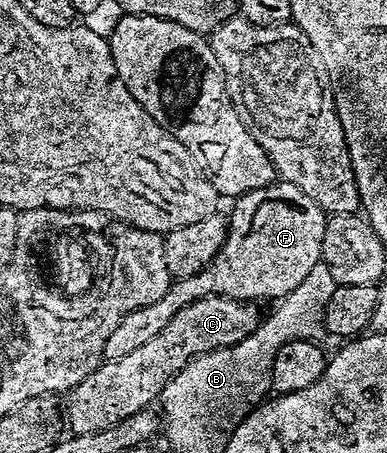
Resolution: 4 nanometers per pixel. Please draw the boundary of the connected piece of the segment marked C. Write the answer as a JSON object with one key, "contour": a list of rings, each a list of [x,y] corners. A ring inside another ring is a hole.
{"contour":[[[216,295],[214,297],[202,297],[193,303],[189,303],[173,319],[169,321],[161,331],[161,335],[155,335],[142,347],[137,347],[130,355],[121,355],[116,361],[104,360],[97,371],[90,373],[80,385],[73,390],[73,398],[79,404],[83,417],[87,420],[86,428],[94,431],[96,429],[108,429],[123,419],[129,419],[131,415],[137,415],[143,409],[151,409],[160,400],[163,389],[174,379],[182,369],[195,357],[203,353],[211,353],[215,349],[230,348],[239,344],[249,336],[261,324],[261,314],[255,310],[254,304],[239,301],[235,297]]]}

